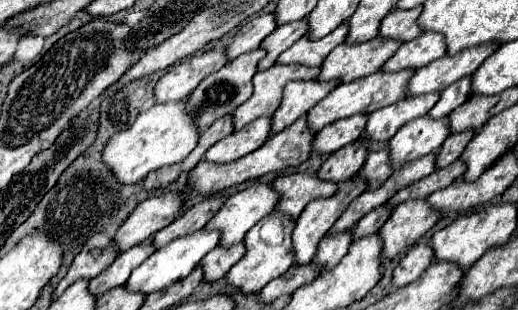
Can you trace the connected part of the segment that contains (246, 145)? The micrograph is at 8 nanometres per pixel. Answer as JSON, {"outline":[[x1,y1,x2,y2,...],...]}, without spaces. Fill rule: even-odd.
{"outline":[[260,117,260,119,252,121,250,125,242,127,240,131,230,133,222,141,214,143,210,147,210,151,206,151,206,161,230,163,230,161,236,161,236,159,256,151,272,135,272,127,270,125,272,125,270,117]]}

